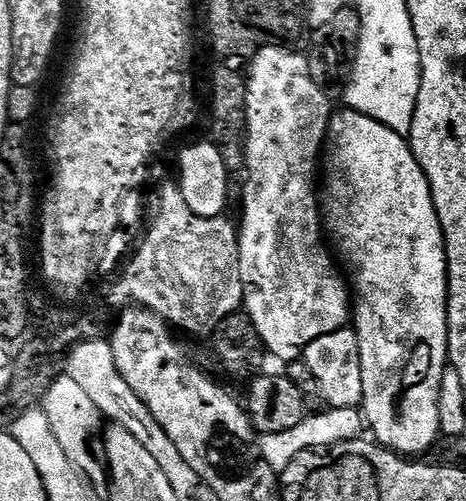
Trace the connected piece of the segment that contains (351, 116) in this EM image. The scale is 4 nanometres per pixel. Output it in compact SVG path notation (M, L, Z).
M340 108L332 112L331 121L327 124L325 156L321 161L321 224L325 230L330 248L343 260L342 268L347 268L349 289L353 294L353 328L361 351L361 383L363 384L363 403L361 412L368 430L372 429L374 440L383 448L400 455L423 455L427 448L440 440L439 431L439 392L443 372L449 367L447 356L447 247L443 243L443 228L433 203L431 188L425 171L420 167L411 149L408 138L397 135L389 127L377 123L377 119L361 115L356 109Z

